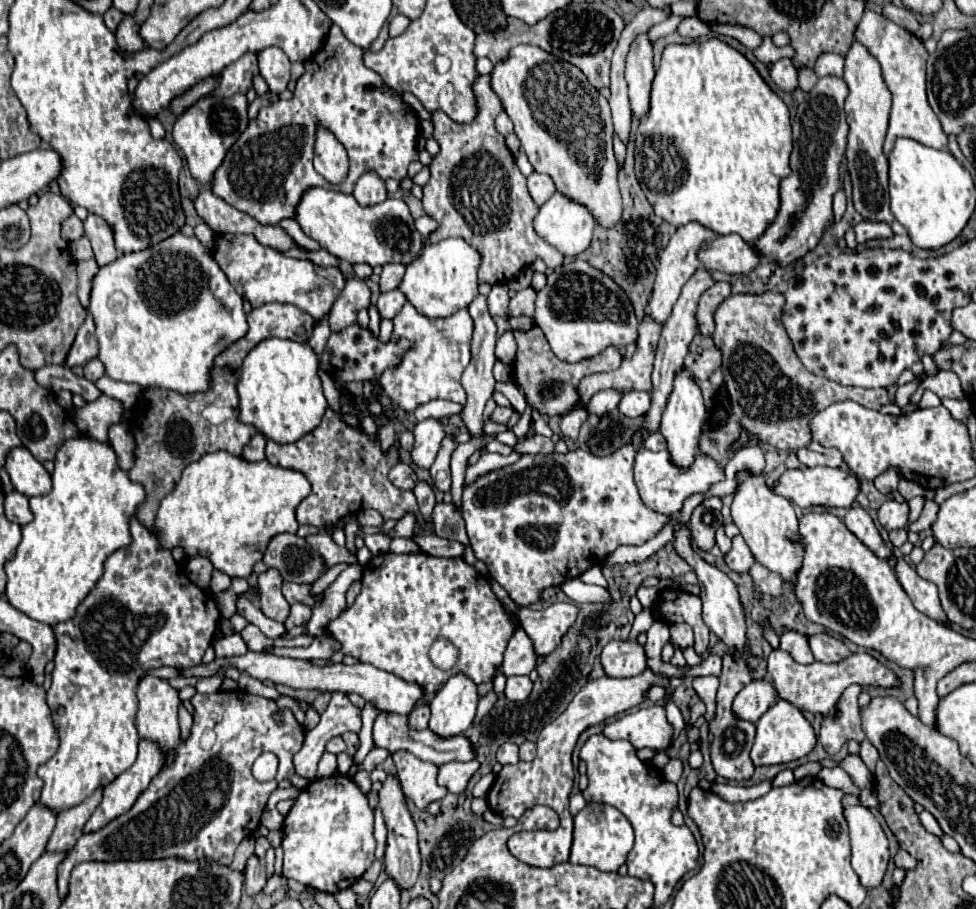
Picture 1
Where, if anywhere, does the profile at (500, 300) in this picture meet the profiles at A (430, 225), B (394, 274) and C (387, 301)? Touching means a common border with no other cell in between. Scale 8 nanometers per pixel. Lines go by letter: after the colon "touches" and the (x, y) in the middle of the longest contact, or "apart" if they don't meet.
A: apart
B: apart
C: apart

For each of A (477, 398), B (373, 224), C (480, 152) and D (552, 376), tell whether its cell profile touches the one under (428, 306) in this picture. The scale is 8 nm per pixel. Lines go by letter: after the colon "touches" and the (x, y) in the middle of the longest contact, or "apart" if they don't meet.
A: touches (473, 300)
B: touches (416, 255)
C: touches (470, 244)
D: apart

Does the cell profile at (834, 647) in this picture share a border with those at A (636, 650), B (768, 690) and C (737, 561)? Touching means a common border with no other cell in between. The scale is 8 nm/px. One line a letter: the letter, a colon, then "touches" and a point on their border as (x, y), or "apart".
A: apart
B: apart
C: apart

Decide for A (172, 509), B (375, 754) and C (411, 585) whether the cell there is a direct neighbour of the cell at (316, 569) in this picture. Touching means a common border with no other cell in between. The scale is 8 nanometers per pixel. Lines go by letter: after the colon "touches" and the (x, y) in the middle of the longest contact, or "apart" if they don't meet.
A: touches (271, 538)
B: apart
C: apart

